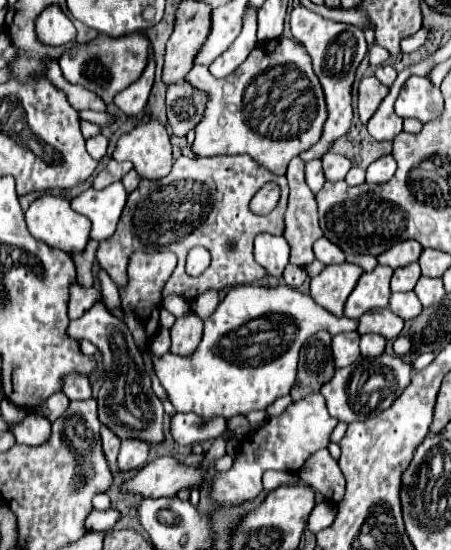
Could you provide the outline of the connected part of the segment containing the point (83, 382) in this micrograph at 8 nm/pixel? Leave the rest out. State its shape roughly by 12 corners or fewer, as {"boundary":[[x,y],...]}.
{"boundary":[[86,375],[62,379],[62,393],[68,399],[92,397]]}

